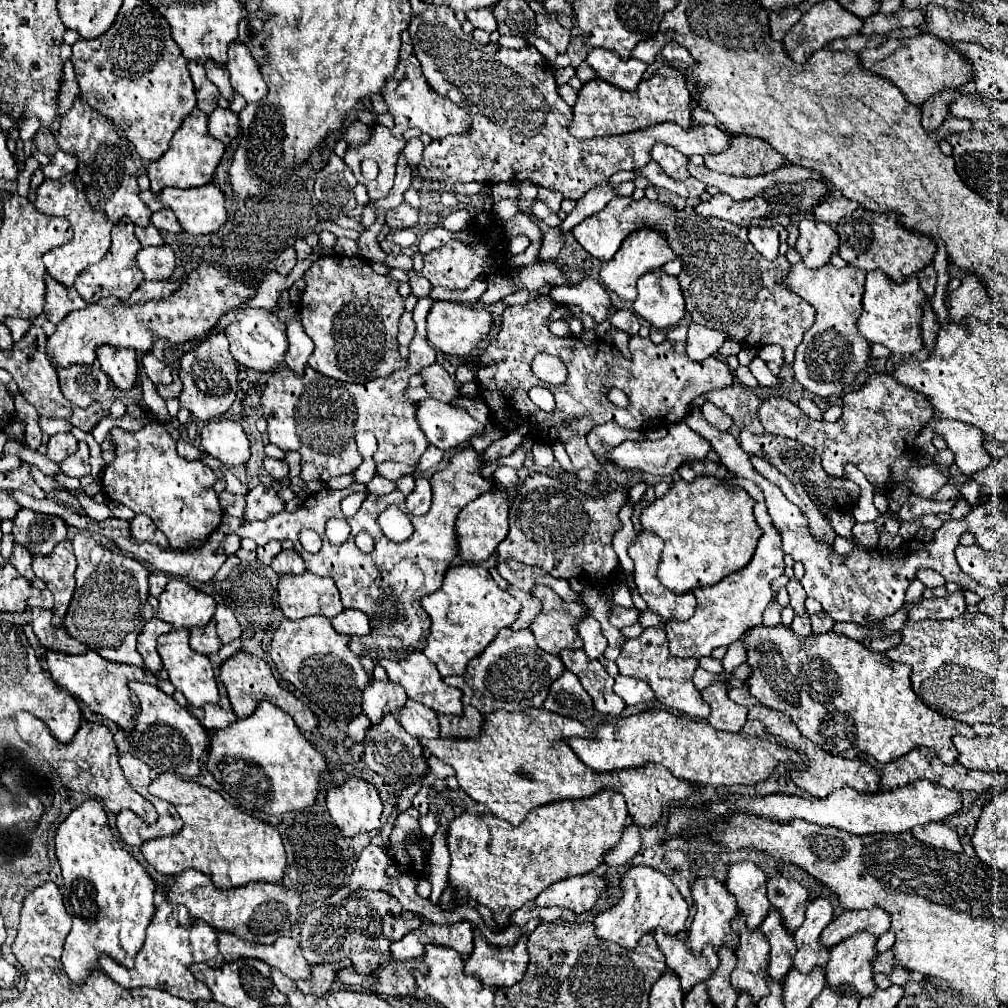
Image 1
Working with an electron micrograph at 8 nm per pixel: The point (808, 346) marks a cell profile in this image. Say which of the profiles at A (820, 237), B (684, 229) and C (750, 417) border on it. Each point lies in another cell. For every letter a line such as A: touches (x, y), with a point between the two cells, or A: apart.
A: touches (814, 268)
B: touches (804, 300)
C: apart

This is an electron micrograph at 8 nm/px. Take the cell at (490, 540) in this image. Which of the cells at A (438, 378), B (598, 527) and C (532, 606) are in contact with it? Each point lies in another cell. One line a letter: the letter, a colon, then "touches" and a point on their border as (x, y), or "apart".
A: apart
B: touches (508, 526)
C: apart

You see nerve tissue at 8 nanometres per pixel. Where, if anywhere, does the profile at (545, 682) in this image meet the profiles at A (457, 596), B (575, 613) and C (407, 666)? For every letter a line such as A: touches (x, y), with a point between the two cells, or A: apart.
A: touches (478, 655)
B: touches (538, 644)
C: touches (456, 688)

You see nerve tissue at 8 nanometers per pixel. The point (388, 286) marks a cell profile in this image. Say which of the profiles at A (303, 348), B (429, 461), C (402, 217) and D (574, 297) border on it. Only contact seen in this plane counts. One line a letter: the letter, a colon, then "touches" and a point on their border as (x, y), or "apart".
A: touches (310, 338)
B: apart
C: apart
D: apart

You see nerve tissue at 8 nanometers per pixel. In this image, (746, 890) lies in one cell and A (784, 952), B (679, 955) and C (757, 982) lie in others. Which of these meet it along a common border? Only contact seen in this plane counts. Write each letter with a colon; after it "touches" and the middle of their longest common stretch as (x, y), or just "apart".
A: touches (765, 918)
B: apart
C: touches (745, 920)

